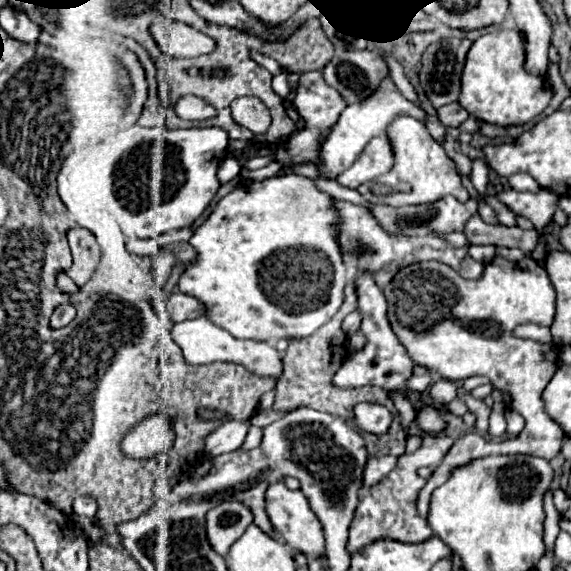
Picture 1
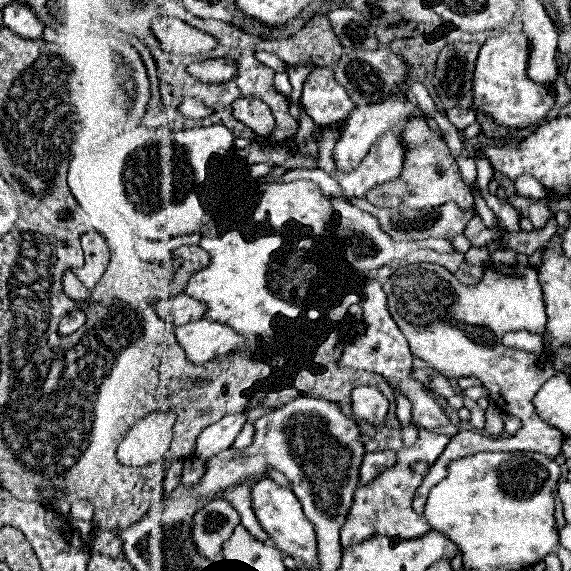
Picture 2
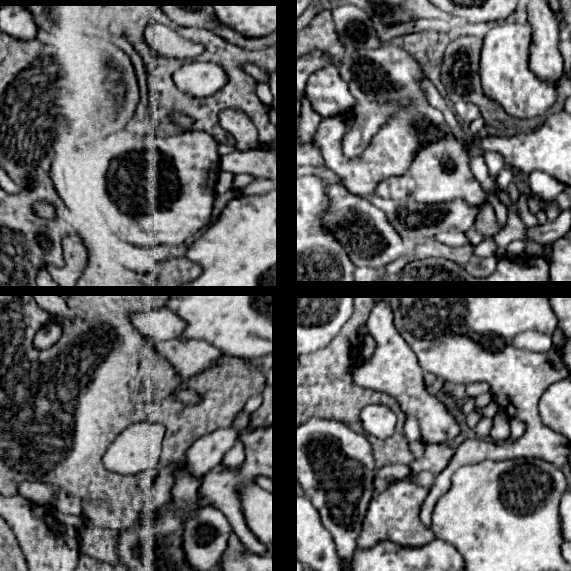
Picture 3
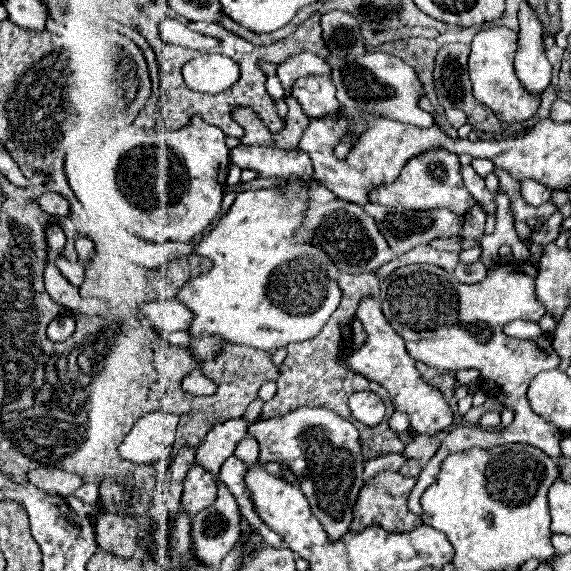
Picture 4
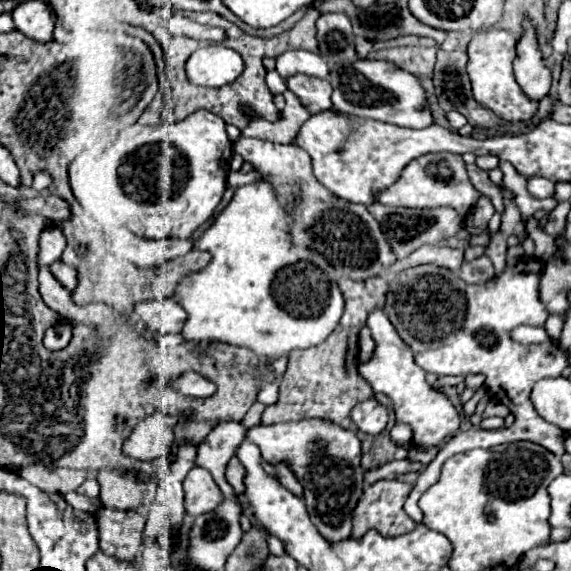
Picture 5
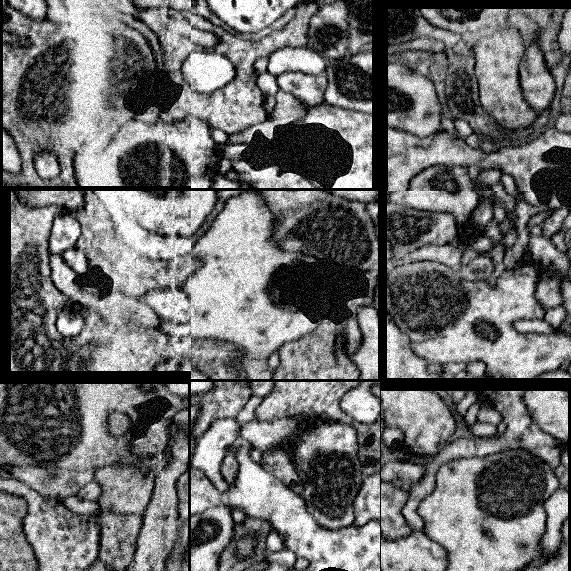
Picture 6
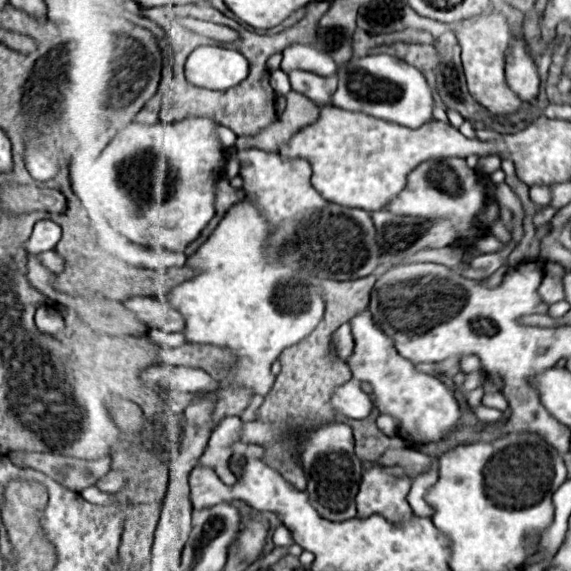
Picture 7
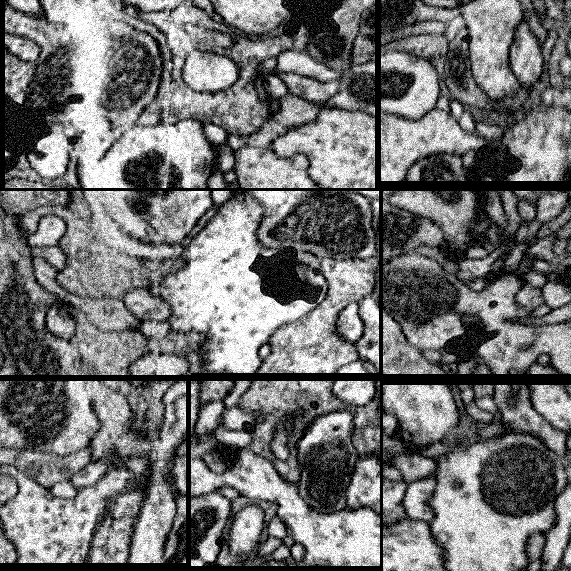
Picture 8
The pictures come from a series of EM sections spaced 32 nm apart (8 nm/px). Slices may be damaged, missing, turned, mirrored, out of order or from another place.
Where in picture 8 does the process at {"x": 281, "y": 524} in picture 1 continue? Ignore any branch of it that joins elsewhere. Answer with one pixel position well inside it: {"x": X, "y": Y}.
{"x": 362, "y": 545}

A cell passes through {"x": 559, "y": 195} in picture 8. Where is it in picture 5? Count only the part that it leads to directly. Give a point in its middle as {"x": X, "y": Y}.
{"x": 563, "y": 192}

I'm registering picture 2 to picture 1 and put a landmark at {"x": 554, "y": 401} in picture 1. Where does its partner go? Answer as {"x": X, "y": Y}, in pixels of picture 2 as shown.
{"x": 548, "y": 405}

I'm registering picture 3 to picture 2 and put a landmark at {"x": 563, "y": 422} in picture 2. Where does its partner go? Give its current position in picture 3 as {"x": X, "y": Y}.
{"x": 569, "y": 427}

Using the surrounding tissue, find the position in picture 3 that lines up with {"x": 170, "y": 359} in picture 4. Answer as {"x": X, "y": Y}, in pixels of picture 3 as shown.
{"x": 156, "y": 369}

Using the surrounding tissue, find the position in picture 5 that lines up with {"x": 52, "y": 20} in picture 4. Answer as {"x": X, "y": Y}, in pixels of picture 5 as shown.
{"x": 60, "y": 33}

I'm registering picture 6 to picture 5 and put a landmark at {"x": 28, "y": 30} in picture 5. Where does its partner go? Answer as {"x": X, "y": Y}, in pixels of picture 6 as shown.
{"x": 23, "y": 11}

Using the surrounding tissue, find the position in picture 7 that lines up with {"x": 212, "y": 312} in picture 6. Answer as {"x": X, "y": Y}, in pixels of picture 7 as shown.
{"x": 219, "y": 319}

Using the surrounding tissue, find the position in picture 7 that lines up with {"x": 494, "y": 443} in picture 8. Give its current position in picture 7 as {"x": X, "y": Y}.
{"x": 498, "y": 439}

